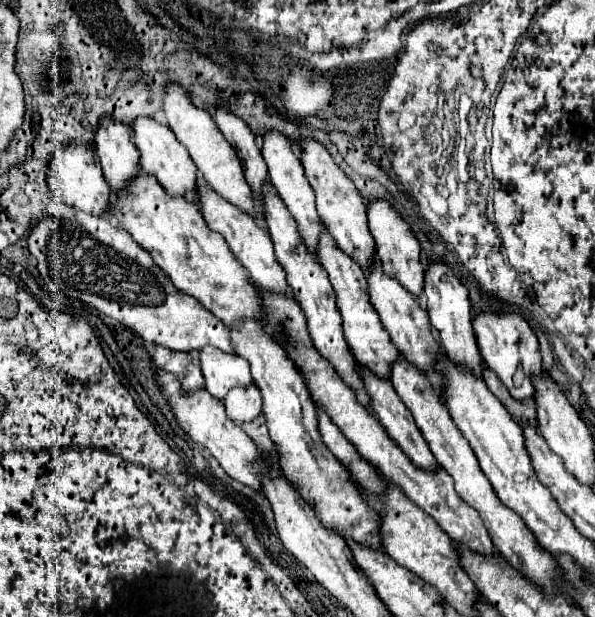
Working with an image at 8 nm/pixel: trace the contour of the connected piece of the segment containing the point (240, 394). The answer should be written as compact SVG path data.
M256 383L248 385L248 387L234 387L228 391L224 403L226 403L228 417L234 423L242 425L242 423L254 419L262 411L262 393L258 391Z

